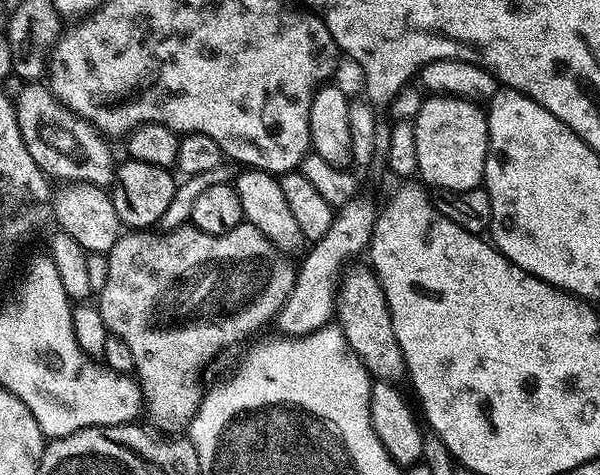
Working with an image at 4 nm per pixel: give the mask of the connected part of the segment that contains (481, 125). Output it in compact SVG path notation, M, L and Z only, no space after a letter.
M432 94L424 98L413 122L417 137L417 165L419 166L417 175L418 178L424 179L422 182L428 188L441 191L464 191L482 184L487 160L487 112L478 102L461 99L458 95Z

